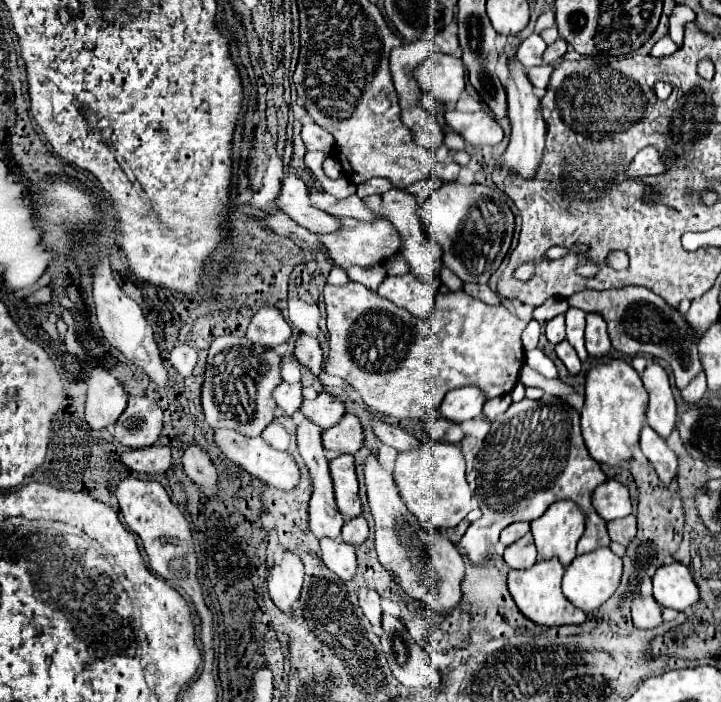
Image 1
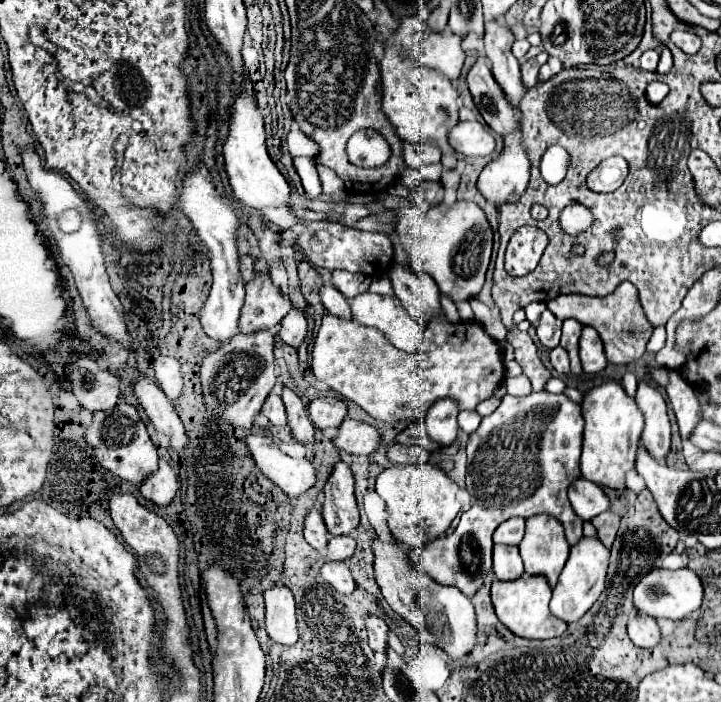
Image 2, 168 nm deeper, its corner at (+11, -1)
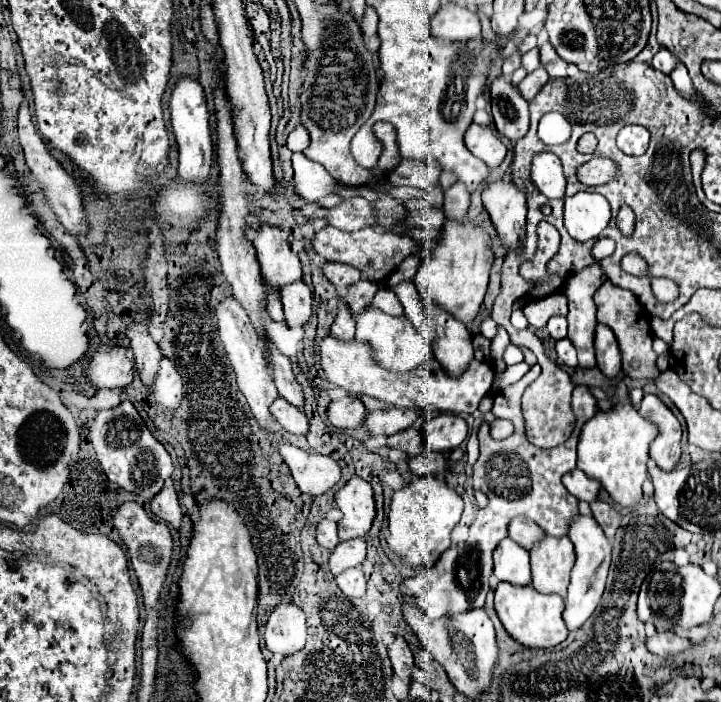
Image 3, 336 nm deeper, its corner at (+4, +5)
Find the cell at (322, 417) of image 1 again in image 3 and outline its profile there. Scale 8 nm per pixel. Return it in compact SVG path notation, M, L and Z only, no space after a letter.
M344 397L340 401L332 401L328 407L328 419L338 429L356 429L364 425L366 407L358 397Z

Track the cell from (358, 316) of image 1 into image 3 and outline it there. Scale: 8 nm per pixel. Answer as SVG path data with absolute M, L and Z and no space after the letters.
M328 335L322 345L320 345L320 361L322 369L326 373L326 379L336 385L346 389L352 395L370 395L380 401L386 401L388 405L408 409L408 407L420 407L424 411L452 411L458 415L472 415L478 409L478 403L482 401L484 395L490 393L494 371L488 363L482 361L472 361L468 365L464 377L448 377L440 365L434 361L426 361L412 373L388 373L386 369L380 369L364 349L364 345L358 345L358 341L340 341Z

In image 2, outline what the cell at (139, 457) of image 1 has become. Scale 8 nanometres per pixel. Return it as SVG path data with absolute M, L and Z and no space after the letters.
M165 459L159 461L159 467L155 473L147 475L141 485L139 491L143 497L151 499L157 505L167 505L171 503L171 499L177 493L177 477L173 473L173 469L169 467L169 463Z

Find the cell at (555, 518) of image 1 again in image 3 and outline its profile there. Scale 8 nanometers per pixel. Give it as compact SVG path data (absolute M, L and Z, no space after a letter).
M544 537L544 541L530 551L530 563L532 587L536 587L536 591L566 597L570 569L574 565L574 545L568 537Z

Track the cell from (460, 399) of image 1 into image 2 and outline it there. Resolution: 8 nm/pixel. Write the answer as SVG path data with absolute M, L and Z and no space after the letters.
M445 397L435 401L425 417L429 439L441 445L451 445L457 439L457 431L459 431L457 415L459 415L459 403L455 399Z

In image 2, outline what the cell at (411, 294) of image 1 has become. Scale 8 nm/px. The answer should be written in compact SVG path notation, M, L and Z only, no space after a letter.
M371 291L361 293L351 299L351 311L359 323L385 331L387 339L397 349L417 351L421 345L425 325L415 321L395 295L387 297Z

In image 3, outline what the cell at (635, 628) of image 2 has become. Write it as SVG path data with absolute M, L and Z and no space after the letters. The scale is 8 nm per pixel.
M660 631L660 633L652 635L652 637L648 637L646 645L648 645L648 651L652 651L658 657L674 657L674 655L690 649L692 641L682 639L672 631L668 631L668 633Z

